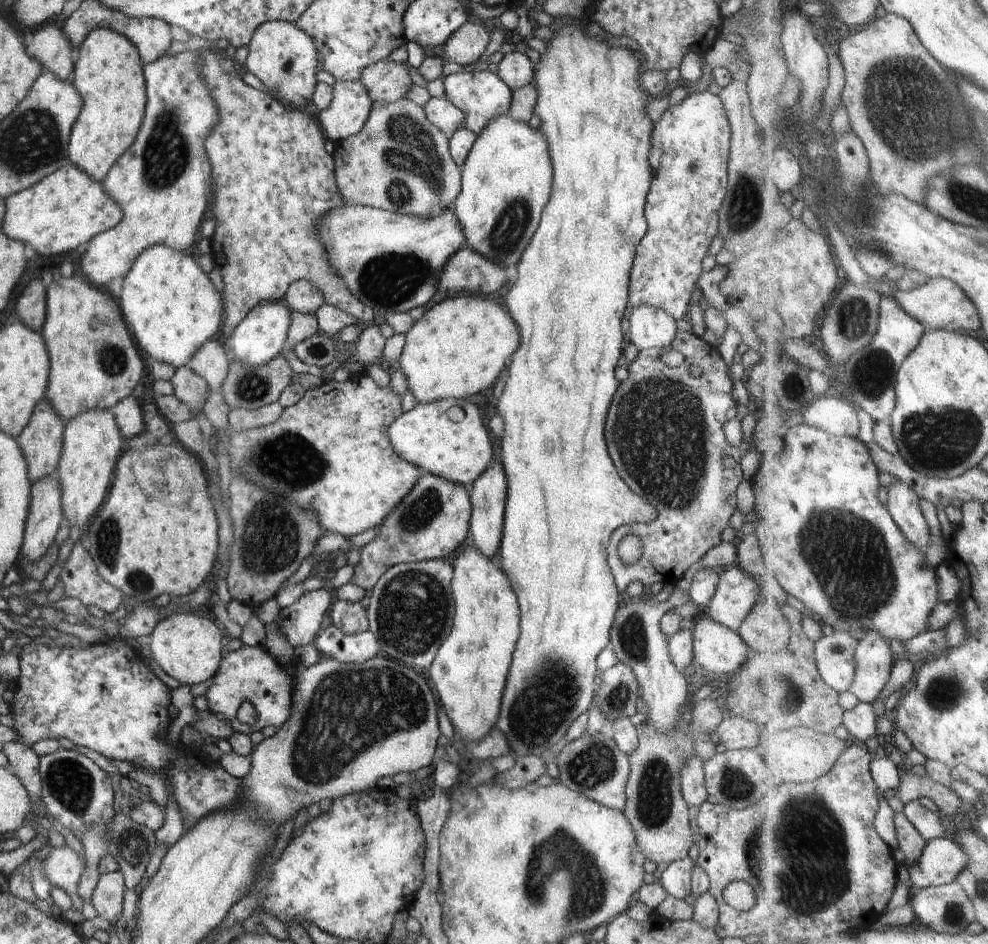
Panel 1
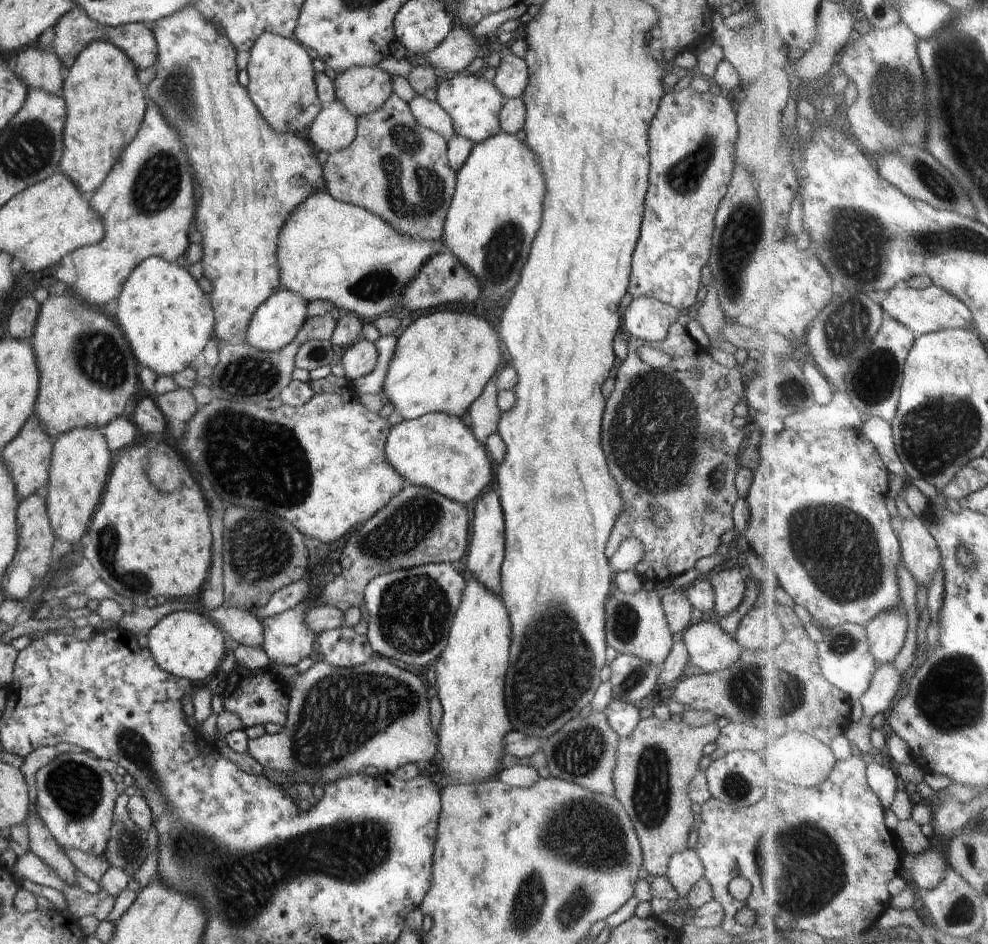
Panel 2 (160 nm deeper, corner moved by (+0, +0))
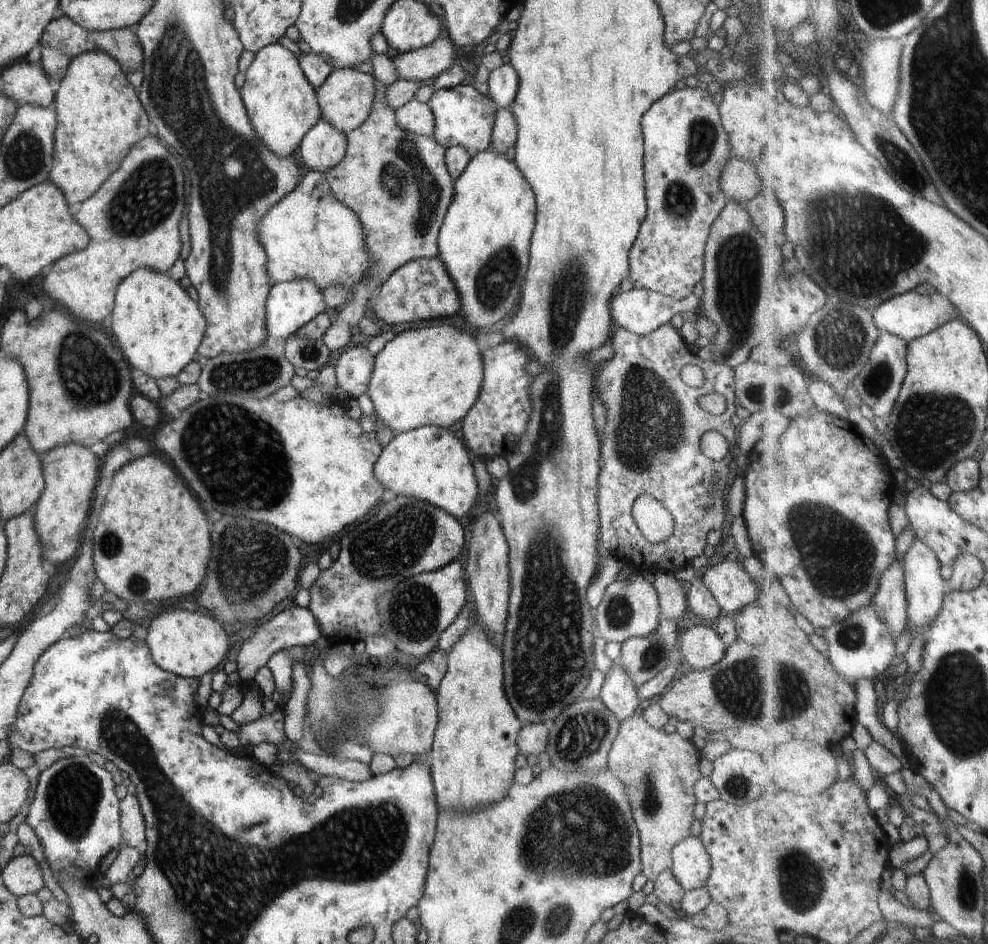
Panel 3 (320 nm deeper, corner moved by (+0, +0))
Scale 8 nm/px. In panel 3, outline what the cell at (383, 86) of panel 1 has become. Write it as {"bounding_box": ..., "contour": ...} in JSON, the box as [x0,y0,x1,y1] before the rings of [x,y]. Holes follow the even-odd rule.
{"bounding_box":[316,68,376,133],"contour":[[[354,68],[336,69],[316,90],[318,106],[328,124],[332,124],[340,132],[350,133],[359,128],[370,116],[370,110],[376,98],[376,79],[373,74],[365,74]]]}

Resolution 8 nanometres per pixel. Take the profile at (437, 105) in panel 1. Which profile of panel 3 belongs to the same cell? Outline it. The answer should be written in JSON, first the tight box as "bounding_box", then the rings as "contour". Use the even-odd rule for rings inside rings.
{"bounding_box":[396,99,436,137],"contour":[[[417,99],[410,100],[396,110],[396,122],[406,132],[428,137],[433,137],[434,128],[436,128],[430,106]]]}

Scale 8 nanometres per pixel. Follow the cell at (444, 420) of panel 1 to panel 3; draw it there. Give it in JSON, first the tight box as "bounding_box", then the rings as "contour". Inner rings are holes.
{"bounding_box":[374,425,479,518],"contour":[[[425,425],[400,432],[383,448],[374,476],[387,495],[403,495],[430,502],[454,518],[466,516],[479,498],[473,455],[457,430]]]}

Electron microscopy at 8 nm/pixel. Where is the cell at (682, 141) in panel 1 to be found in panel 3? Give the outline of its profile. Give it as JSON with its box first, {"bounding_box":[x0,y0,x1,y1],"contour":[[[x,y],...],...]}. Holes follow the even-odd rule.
{"bounding_box":[628,87,731,300],"contour":[[[700,87],[674,90],[650,106],[642,118],[648,210],[637,240],[630,250],[628,278],[632,280],[634,288],[655,291],[675,300],[690,296],[696,284],[702,282],[703,260],[710,228],[728,201],[720,188],[720,176],[731,153],[727,133],[722,127],[719,105],[712,97]]]}

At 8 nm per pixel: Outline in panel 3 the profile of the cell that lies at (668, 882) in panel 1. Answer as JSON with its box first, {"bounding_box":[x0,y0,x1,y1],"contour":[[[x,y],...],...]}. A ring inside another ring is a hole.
{"bounding_box":[671,835,710,891],"contour":[[[692,835],[671,851],[672,869],[674,878],[682,886],[682,890],[688,891],[706,887],[710,877],[710,856],[706,848],[700,842],[700,837]]]}

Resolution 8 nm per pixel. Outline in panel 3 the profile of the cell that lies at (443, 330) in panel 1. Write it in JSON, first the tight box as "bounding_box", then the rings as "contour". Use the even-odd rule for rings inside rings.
{"bounding_box":[367,319,484,434],"contour":[[[435,319],[430,326],[411,329],[397,334],[374,358],[374,370],[367,393],[374,405],[374,413],[380,425],[390,428],[394,434],[407,432],[432,424],[446,429],[457,429],[472,406],[484,382],[483,347],[478,344],[476,333],[456,328],[448,321]]]}

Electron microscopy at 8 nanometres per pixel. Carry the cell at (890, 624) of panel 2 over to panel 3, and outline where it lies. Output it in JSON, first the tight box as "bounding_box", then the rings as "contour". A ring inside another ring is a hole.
{"bounding_box":[874,557,909,638],"contour":[[[898,557],[897,561],[890,566],[890,569],[886,570],[882,578],[882,587],[874,598],[874,603],[895,631],[897,638],[902,636],[909,620],[905,557]]]}

